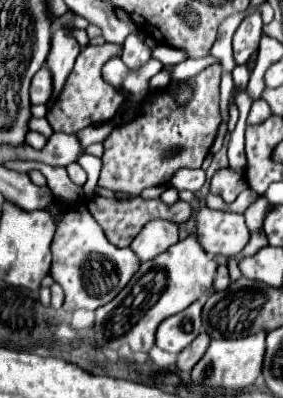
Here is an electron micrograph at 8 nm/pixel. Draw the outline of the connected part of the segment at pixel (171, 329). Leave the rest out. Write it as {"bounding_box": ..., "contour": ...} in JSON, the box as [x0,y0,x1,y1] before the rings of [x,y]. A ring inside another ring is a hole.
{"bounding_box":[157,302,201,354],"contour":[[[193,302],[175,316],[163,320],[157,328],[157,346],[165,352],[179,354],[201,332],[201,302]]]}

